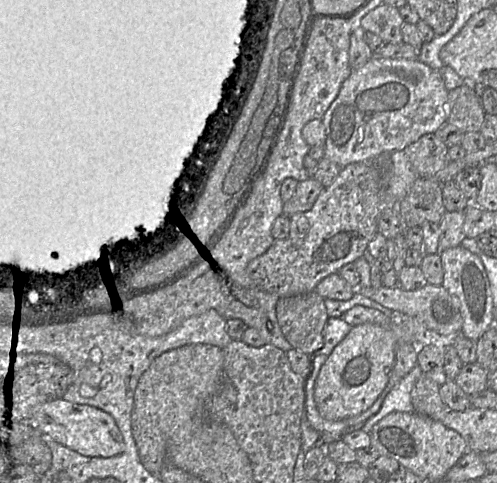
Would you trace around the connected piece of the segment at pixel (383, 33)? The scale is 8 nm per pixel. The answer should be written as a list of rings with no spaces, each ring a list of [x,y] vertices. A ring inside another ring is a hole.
[[[382,3],[361,19],[359,27],[378,35],[385,43],[396,44],[403,42],[403,24],[399,9]]]

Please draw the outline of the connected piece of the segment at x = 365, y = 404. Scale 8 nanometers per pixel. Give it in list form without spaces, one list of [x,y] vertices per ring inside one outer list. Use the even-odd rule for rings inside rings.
[[[393,314],[389,318],[389,327],[372,323],[353,326],[327,356],[314,388],[314,400],[322,418],[342,420],[357,416],[371,407],[387,385],[399,344],[412,343],[418,349],[429,344],[453,345],[453,337],[441,336],[411,316]]]

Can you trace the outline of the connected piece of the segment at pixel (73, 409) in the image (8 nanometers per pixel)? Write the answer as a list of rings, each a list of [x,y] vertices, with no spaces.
[[[62,398],[49,401],[40,408],[39,431],[46,439],[83,456],[110,458],[125,450],[123,436],[110,414],[96,407],[72,403]]]

